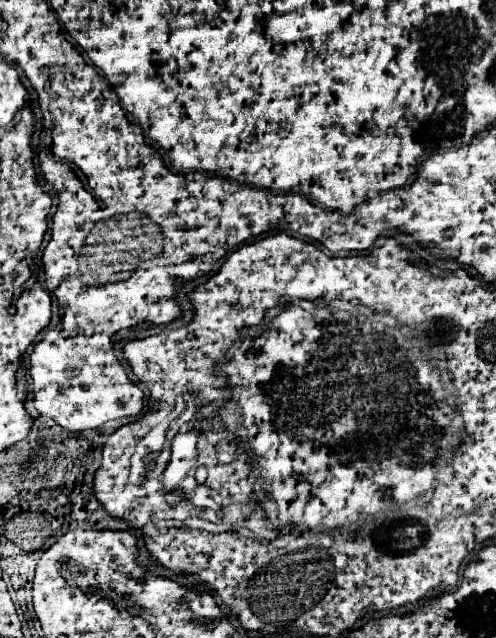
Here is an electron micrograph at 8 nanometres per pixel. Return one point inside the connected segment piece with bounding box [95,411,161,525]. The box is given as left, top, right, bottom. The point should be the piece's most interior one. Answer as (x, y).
(115, 493)

